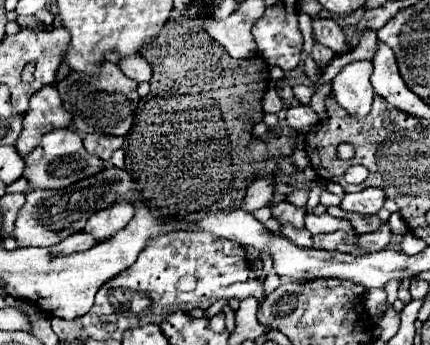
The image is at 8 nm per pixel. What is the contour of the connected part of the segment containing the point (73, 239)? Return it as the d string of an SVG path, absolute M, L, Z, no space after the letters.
M76 232L76 234L64 238L64 242L52 246L50 252L52 252L52 256L66 256L66 254L74 254L74 252L88 250L94 244L96 244L96 238L92 238L92 236L84 234L84 232Z

